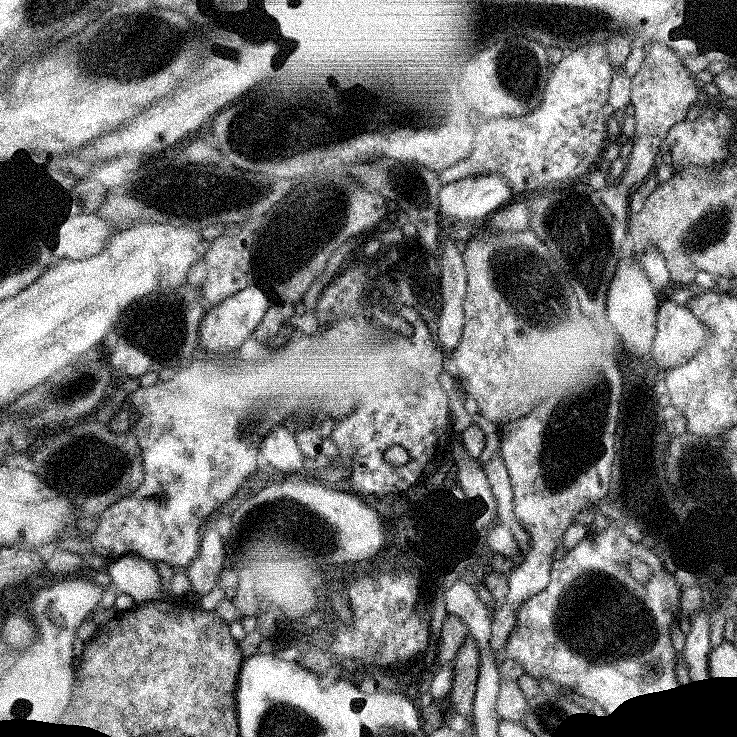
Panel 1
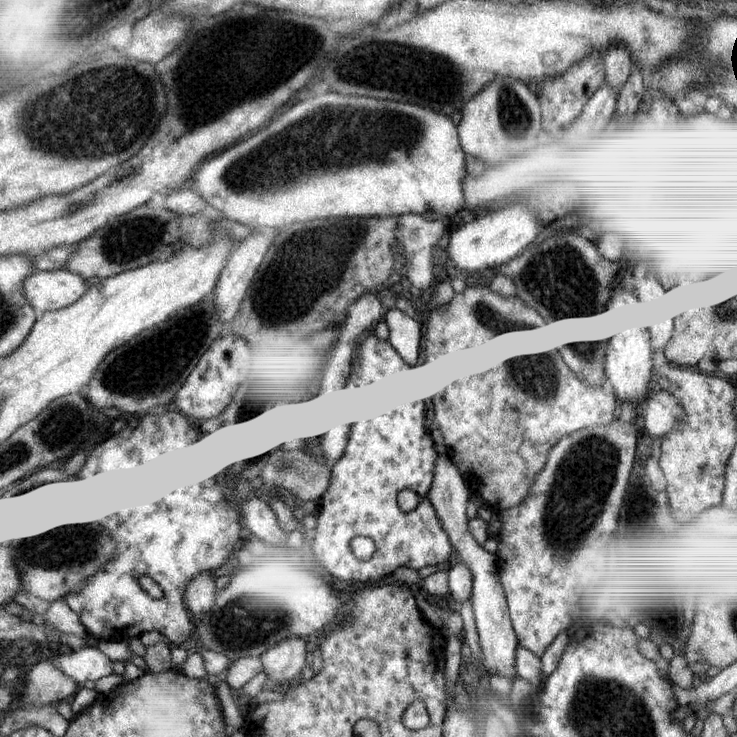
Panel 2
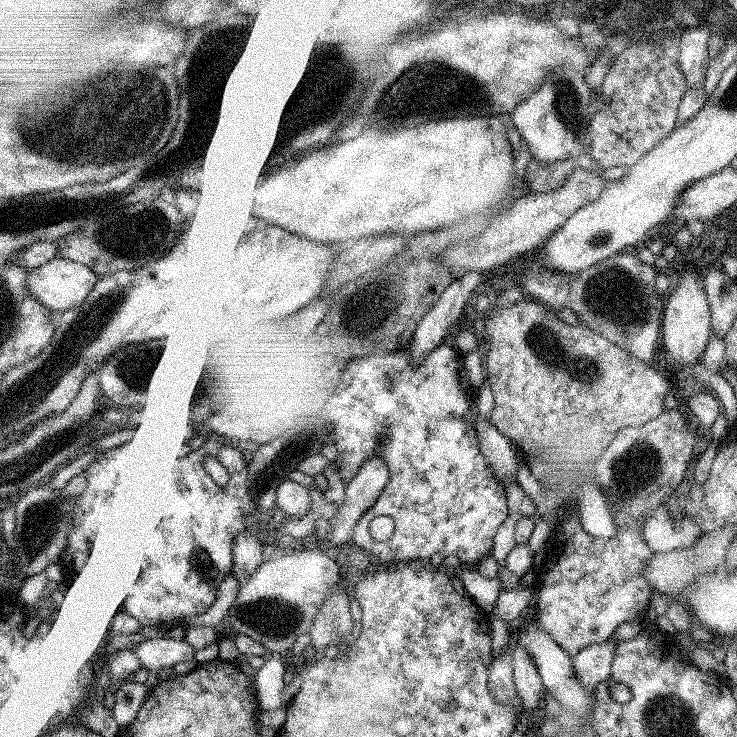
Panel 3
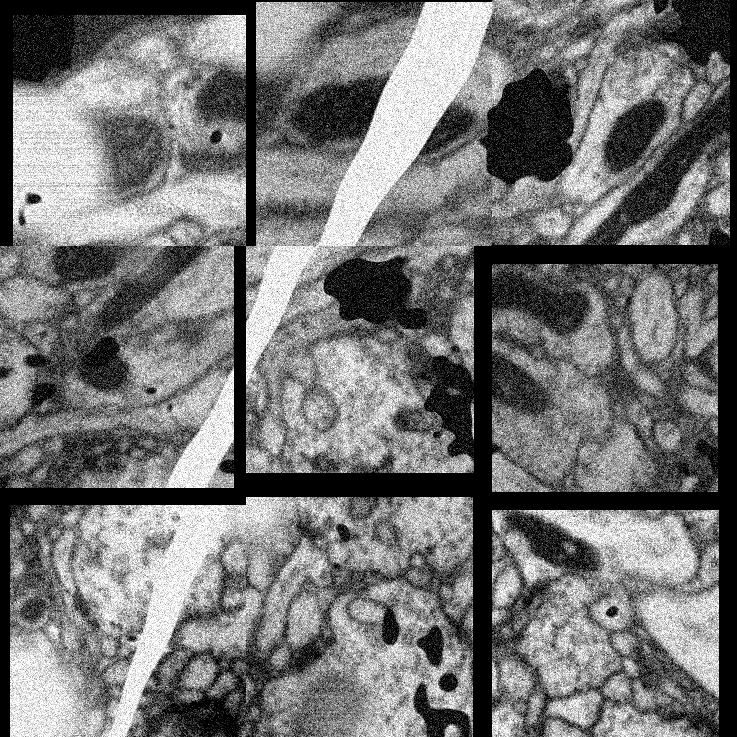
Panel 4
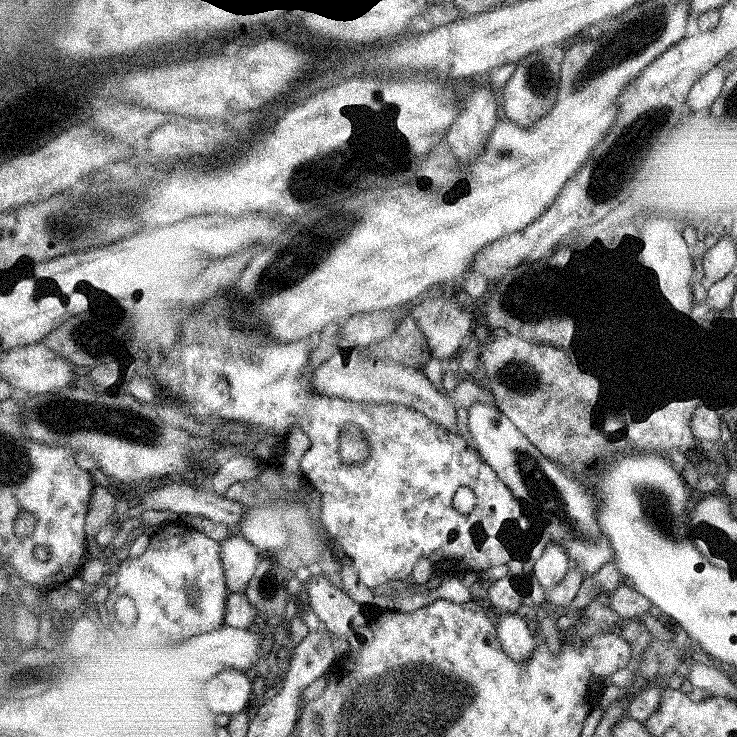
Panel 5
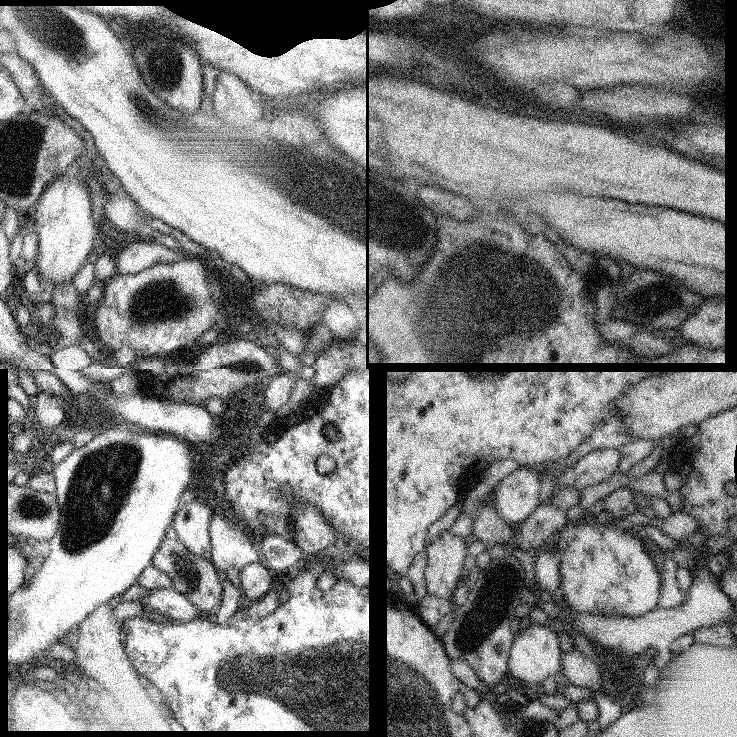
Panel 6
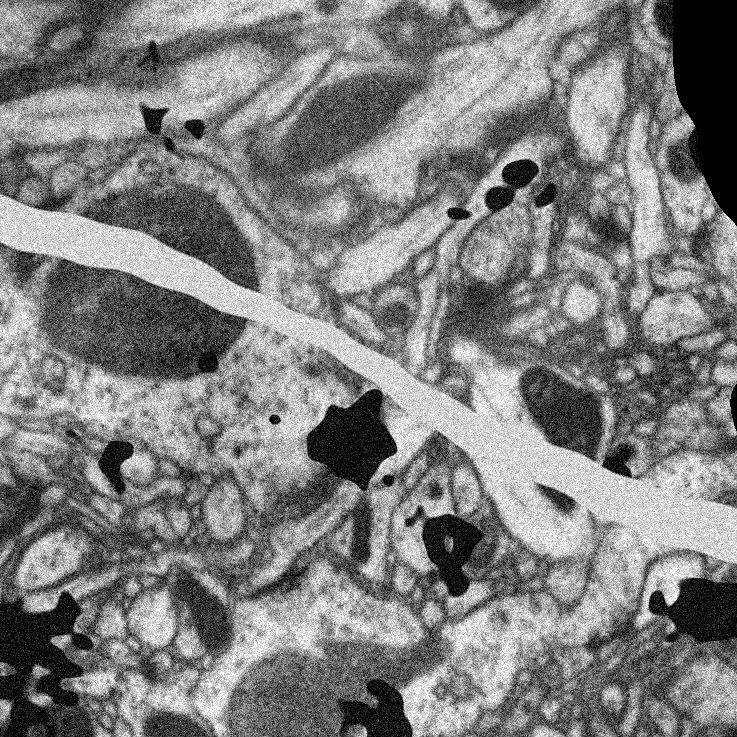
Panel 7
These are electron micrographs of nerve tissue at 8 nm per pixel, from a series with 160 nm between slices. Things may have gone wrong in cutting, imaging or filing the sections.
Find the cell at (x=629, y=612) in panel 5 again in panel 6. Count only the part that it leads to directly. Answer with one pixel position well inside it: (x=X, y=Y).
(x=171, y=604)

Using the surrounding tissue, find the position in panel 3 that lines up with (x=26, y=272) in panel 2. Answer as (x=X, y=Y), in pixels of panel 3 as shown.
(x=52, y=261)

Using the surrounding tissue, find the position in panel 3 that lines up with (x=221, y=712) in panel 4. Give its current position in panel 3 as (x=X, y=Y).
(x=221, y=680)

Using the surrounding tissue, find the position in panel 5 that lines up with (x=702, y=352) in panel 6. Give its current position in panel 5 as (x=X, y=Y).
(x=19, y=397)

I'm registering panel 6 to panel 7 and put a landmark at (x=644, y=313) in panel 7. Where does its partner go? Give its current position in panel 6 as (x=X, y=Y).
(x=29, y=369)

